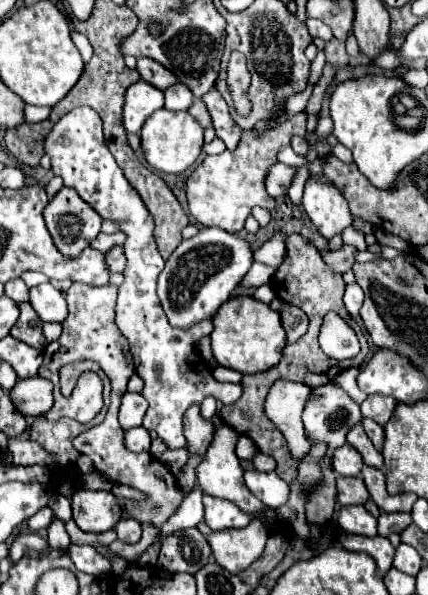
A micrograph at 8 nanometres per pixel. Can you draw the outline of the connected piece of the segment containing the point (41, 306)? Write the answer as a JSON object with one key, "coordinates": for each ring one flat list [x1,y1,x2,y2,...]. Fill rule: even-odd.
{"coordinates":[[51,282,29,288,29,302,43,322,63,322,67,318,67,302]]}

